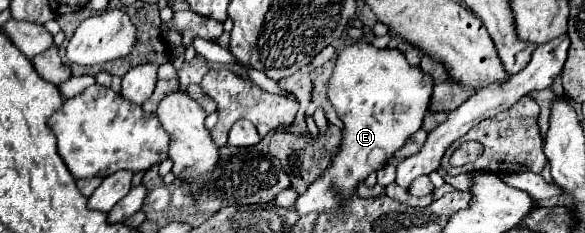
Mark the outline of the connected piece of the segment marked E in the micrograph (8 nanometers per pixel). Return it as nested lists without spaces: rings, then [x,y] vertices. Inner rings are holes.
[[[361,40],[345,46],[337,54],[333,74],[327,80],[327,98],[345,122],[343,146],[319,182],[313,182],[313,186],[295,200],[293,210],[301,216],[309,212],[319,214],[323,210],[337,210],[343,198],[355,194],[359,182],[363,182],[371,172],[381,170],[391,160],[393,152],[421,128],[423,118],[429,112],[431,92],[433,78],[419,68],[409,66],[399,50],[379,50]],[[333,190],[339,192],[333,196]]]

